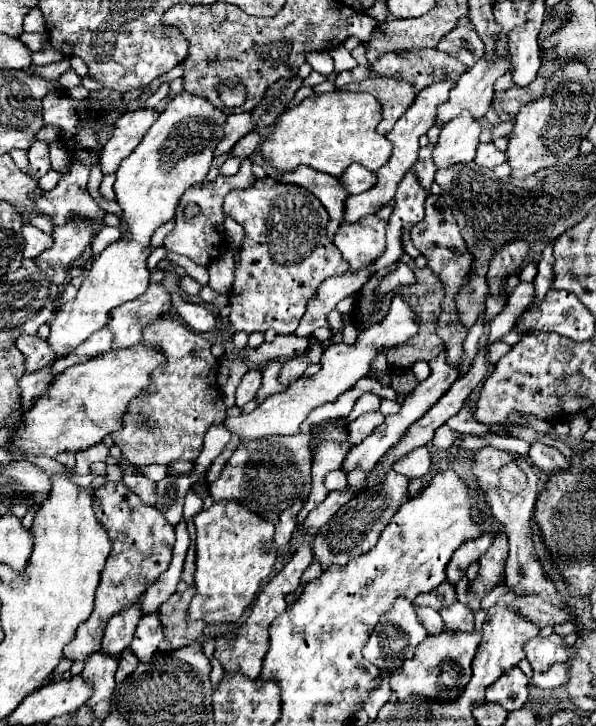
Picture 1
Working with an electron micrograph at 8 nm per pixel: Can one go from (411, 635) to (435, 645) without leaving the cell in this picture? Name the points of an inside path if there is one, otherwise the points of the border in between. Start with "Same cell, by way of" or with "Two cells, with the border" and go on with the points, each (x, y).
Two cells, with the border (389, 676), (391, 673), (403, 668), (403, 663), (406, 660), (414, 658), (419, 645), (429, 635)

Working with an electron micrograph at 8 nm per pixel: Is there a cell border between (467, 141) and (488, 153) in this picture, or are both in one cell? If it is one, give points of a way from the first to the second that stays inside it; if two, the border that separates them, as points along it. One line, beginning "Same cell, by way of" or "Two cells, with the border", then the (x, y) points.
Two cells, with the border (473, 163), (474, 158), (476, 157), (476, 152), (479, 143)

